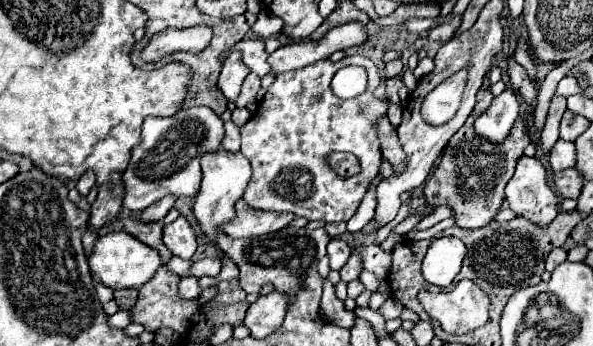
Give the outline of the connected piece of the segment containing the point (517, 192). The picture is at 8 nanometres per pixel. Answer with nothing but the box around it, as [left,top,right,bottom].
[505,157,557,227]

